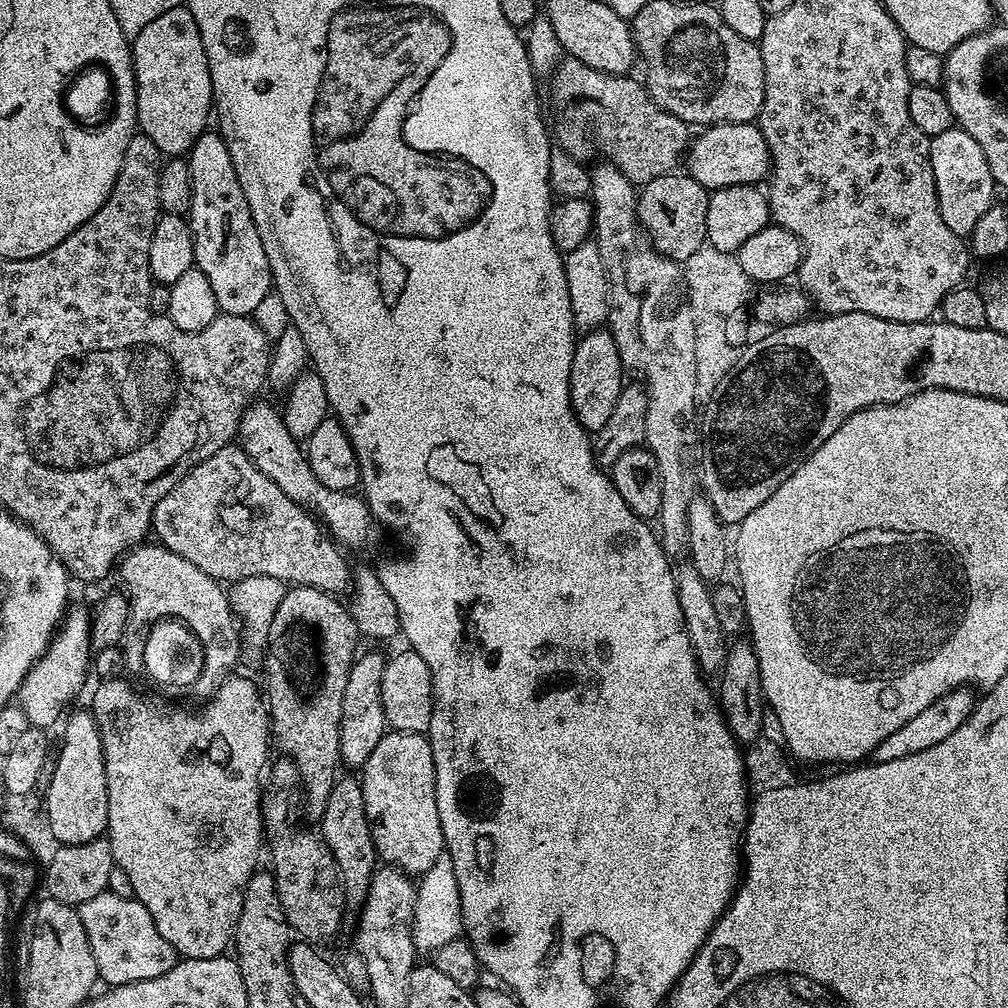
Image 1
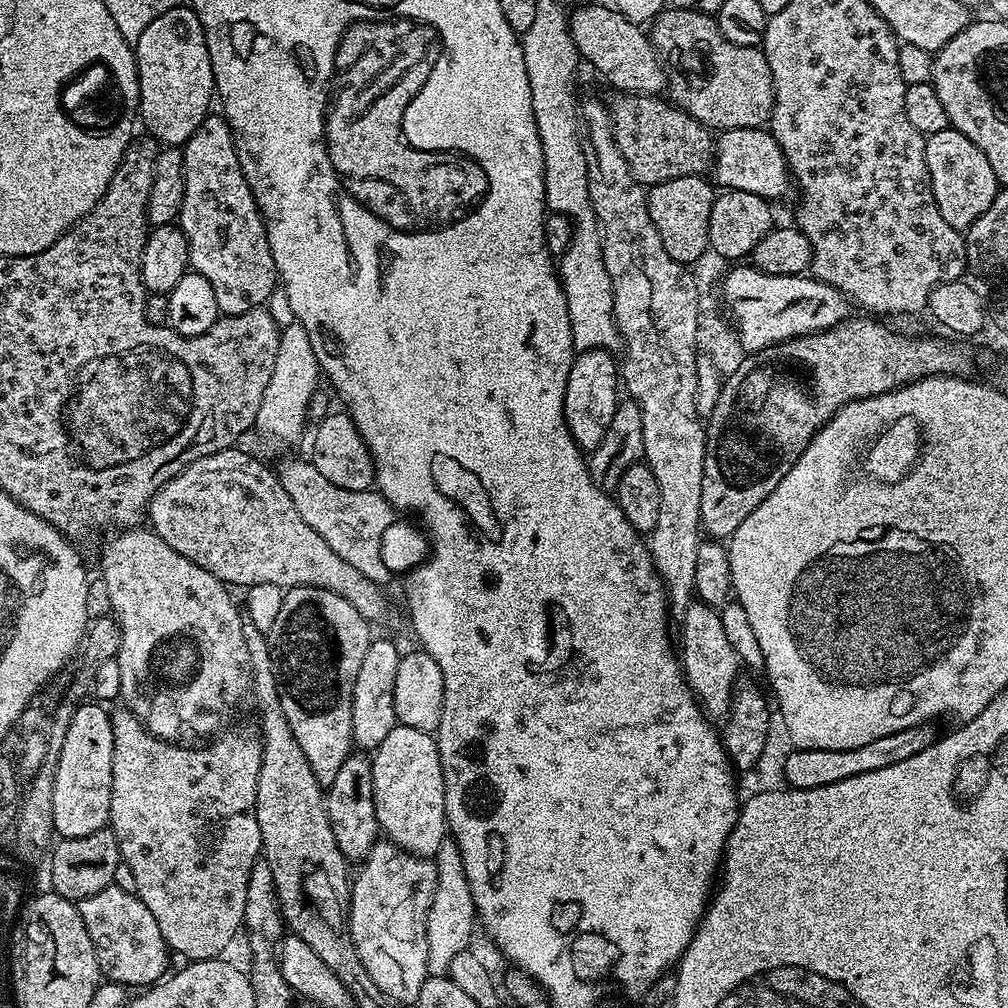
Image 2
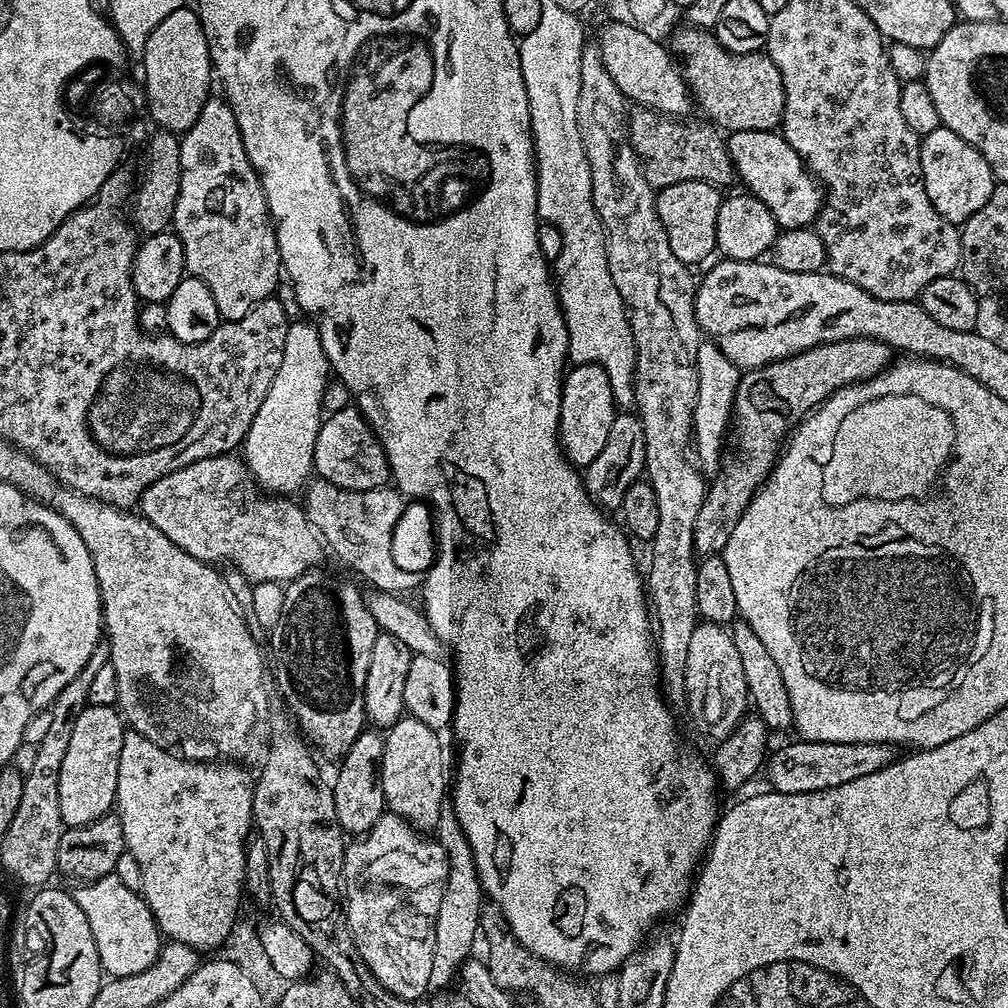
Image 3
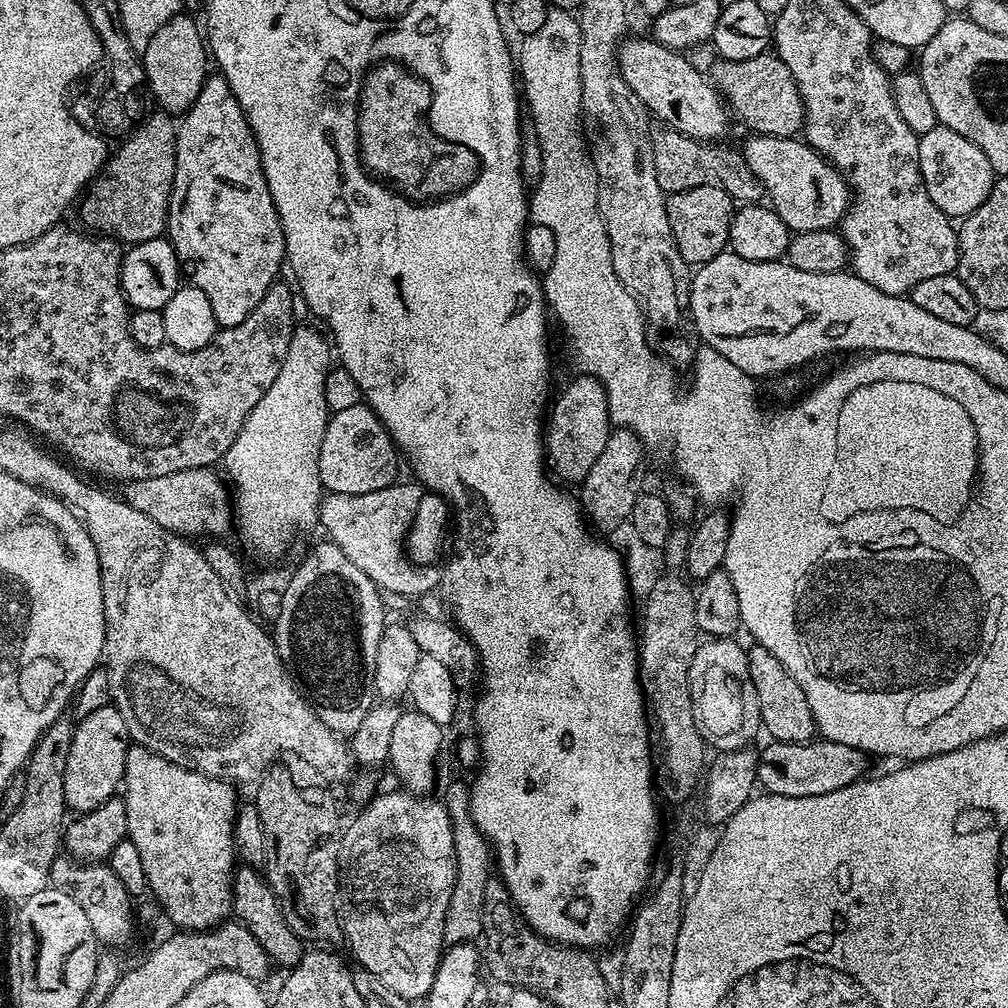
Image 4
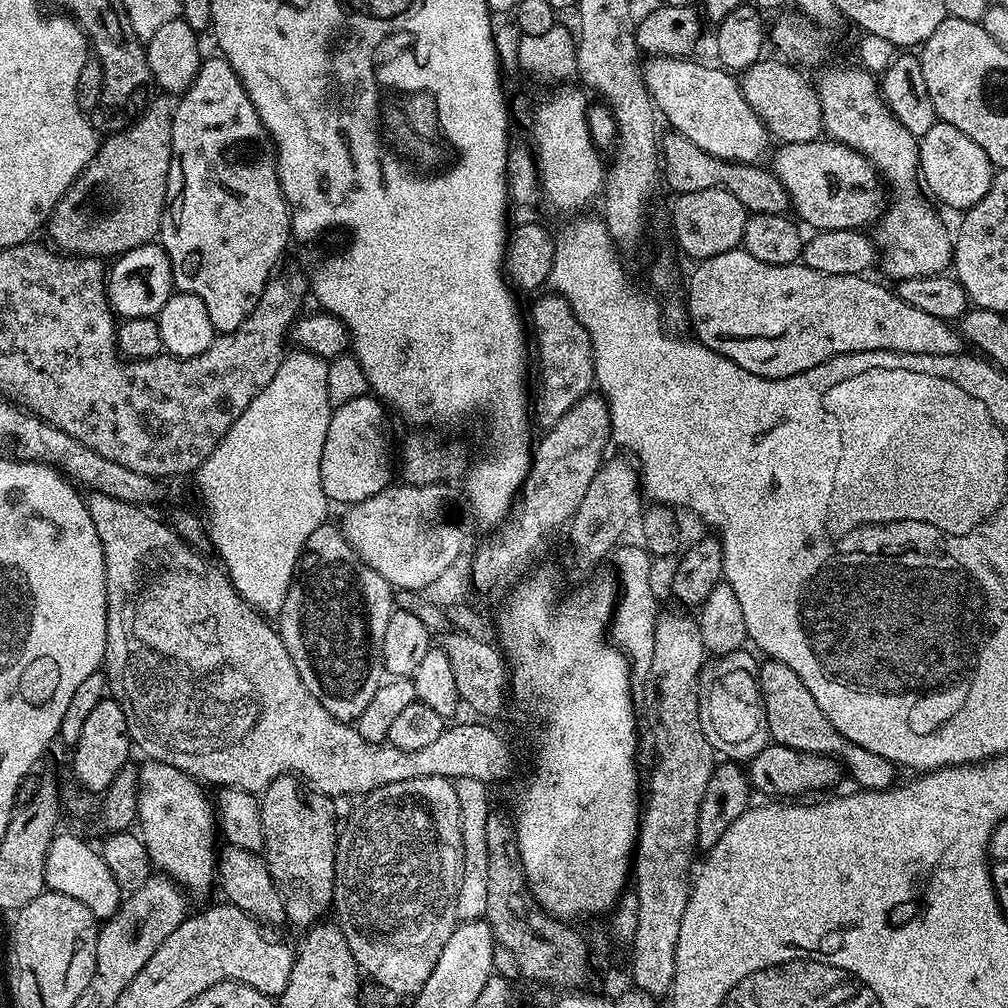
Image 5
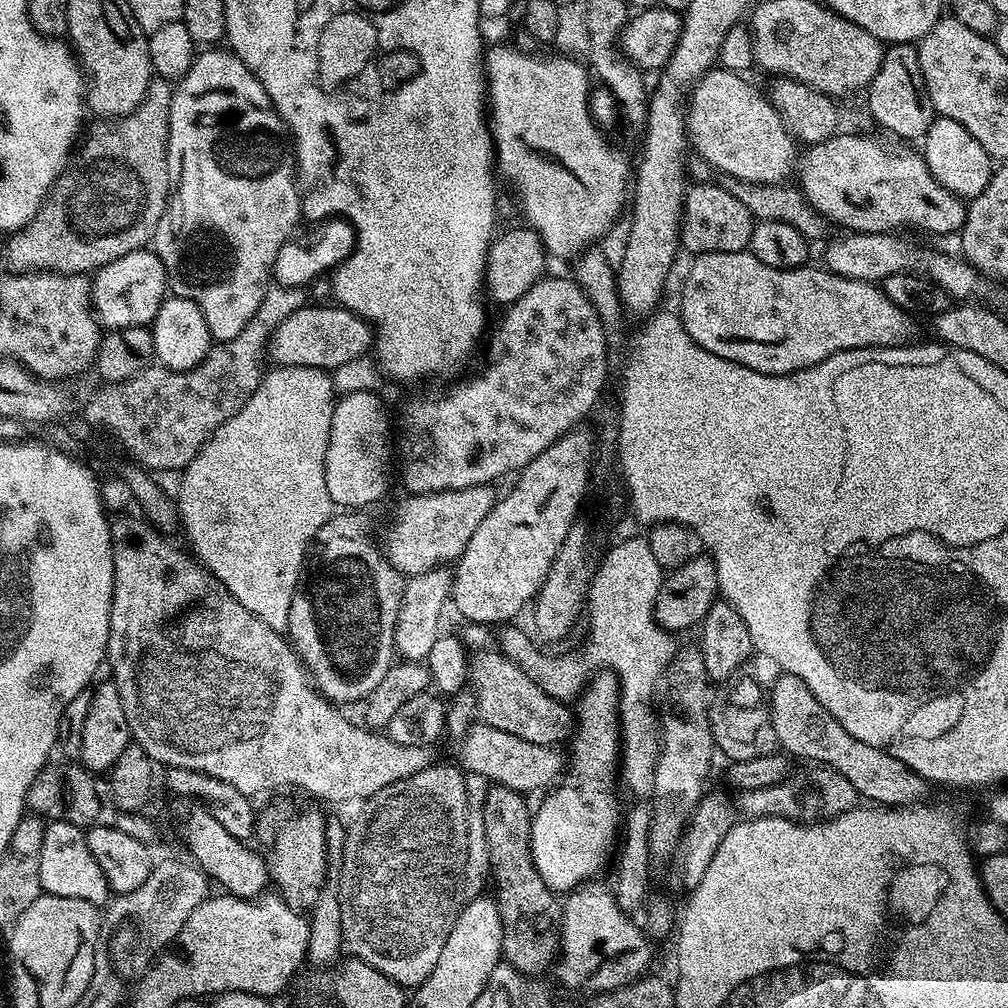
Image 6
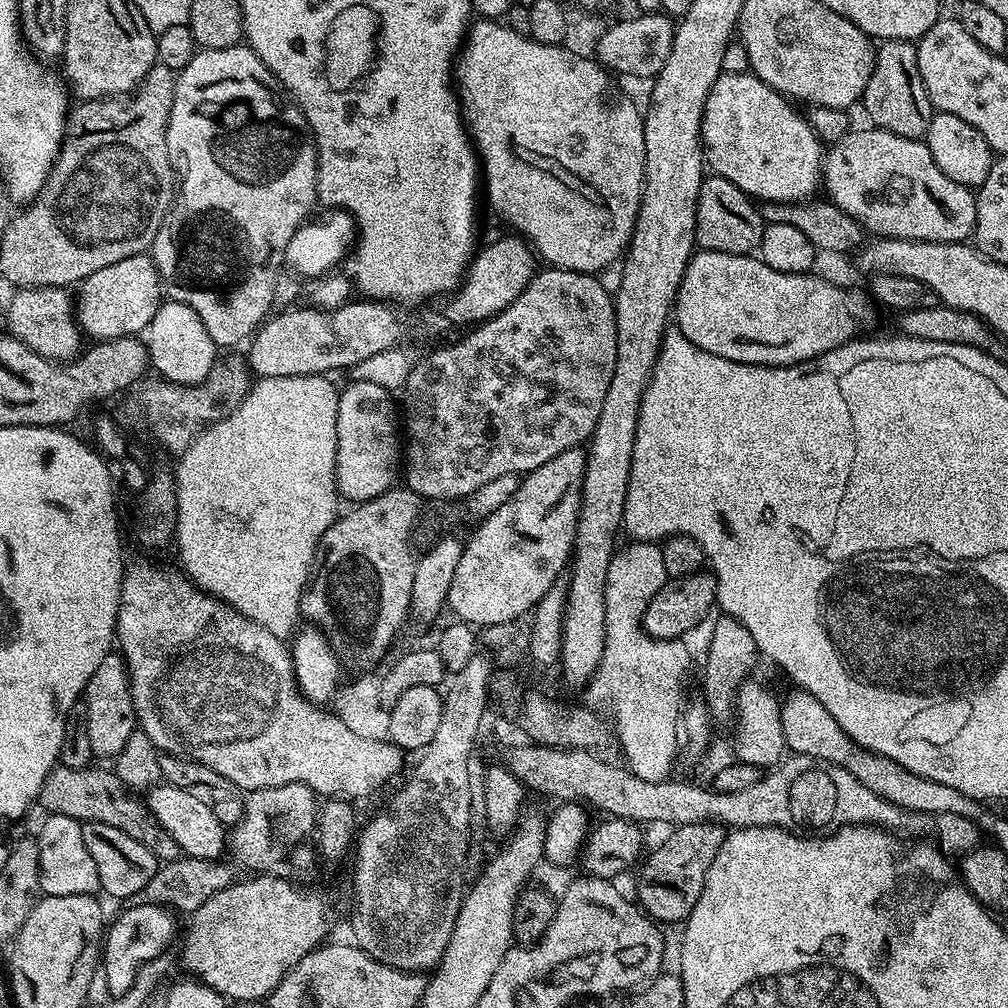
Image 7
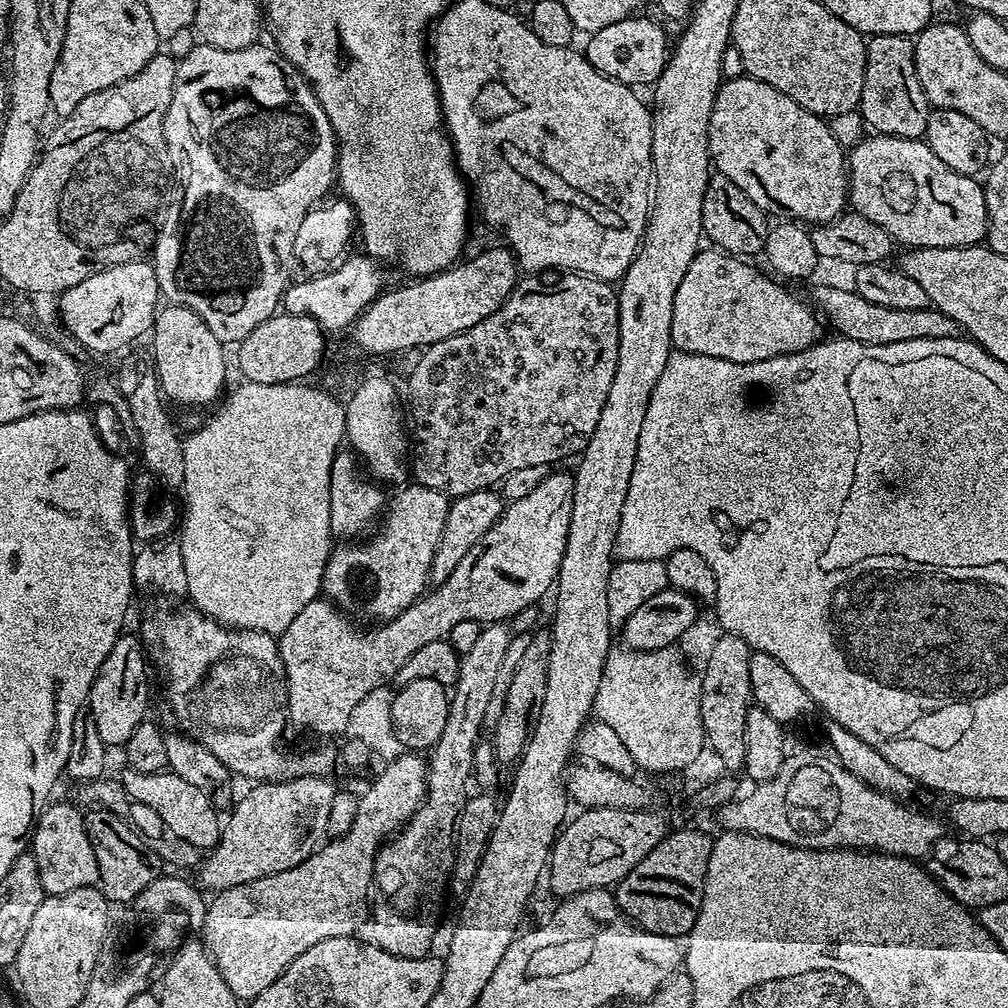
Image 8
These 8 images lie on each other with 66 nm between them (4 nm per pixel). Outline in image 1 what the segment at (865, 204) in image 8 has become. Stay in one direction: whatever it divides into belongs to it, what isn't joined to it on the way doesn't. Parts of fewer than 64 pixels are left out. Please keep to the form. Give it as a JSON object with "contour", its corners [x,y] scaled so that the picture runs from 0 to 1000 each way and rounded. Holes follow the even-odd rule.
{"contour":[[[749,122],[703,123],[695,131],[698,132],[683,144],[681,171],[697,187],[709,188],[733,183],[753,184],[763,174],[766,155],[762,151],[760,137]]]}

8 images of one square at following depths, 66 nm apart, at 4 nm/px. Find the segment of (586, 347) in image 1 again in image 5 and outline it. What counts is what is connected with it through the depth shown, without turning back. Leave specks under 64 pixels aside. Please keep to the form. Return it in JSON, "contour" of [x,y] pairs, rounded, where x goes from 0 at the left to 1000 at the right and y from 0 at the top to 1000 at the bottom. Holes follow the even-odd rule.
{"contour":[[[595,391],[579,393],[539,432],[533,440],[531,438],[524,472],[504,515],[484,530],[472,553],[467,553],[466,579],[480,591],[507,584],[527,564],[528,555],[539,550],[544,535],[566,517],[577,494],[581,494],[581,485],[589,478],[589,470],[593,470],[605,444],[607,424],[602,396]]]}

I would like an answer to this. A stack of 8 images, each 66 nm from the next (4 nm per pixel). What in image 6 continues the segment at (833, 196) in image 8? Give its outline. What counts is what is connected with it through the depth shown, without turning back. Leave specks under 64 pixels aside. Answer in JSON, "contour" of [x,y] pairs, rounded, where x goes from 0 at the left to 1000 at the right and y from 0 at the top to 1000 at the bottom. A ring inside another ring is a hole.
{"contour":[[[709,66],[685,87],[681,122],[689,154],[711,172],[753,183],[776,183],[792,167],[791,140],[765,98],[742,80],[741,74]]]}

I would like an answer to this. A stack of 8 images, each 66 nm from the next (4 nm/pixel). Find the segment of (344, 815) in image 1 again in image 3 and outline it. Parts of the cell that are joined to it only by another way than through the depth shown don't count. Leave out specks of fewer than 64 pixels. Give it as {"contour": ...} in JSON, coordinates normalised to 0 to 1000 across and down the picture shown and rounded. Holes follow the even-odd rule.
{"contour":[[[377,724],[357,726],[355,732],[351,732],[351,740],[347,740],[345,747],[336,755],[337,763],[333,766],[333,774],[328,775],[331,804],[335,808],[335,815],[342,826],[353,831],[366,825],[371,815],[375,815],[375,812],[383,806],[377,779],[377,757],[381,747],[381,732],[382,727]]]}

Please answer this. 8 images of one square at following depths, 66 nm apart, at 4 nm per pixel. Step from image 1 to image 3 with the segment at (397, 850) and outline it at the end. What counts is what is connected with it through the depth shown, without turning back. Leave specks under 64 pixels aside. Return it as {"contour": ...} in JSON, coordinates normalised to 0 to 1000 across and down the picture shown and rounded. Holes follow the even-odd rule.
{"contour":[[[402,708],[384,723],[381,732],[377,779],[384,805],[418,823],[432,822],[442,792],[440,742],[437,739],[437,730],[438,727],[423,720],[423,716],[415,716],[415,712]]]}

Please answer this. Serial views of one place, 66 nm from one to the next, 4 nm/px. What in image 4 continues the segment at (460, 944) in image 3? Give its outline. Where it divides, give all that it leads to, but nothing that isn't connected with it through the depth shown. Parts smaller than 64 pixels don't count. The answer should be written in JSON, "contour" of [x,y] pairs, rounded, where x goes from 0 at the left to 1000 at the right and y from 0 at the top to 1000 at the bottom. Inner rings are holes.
{"contour":[[[448,775],[438,787],[443,808],[447,812],[447,826],[452,844],[452,875],[450,887],[444,900],[443,913],[440,916],[440,933],[443,938],[471,934],[478,926],[478,895],[482,875],[488,869],[488,851],[486,838],[466,808],[465,788],[467,781],[463,775]]]}

